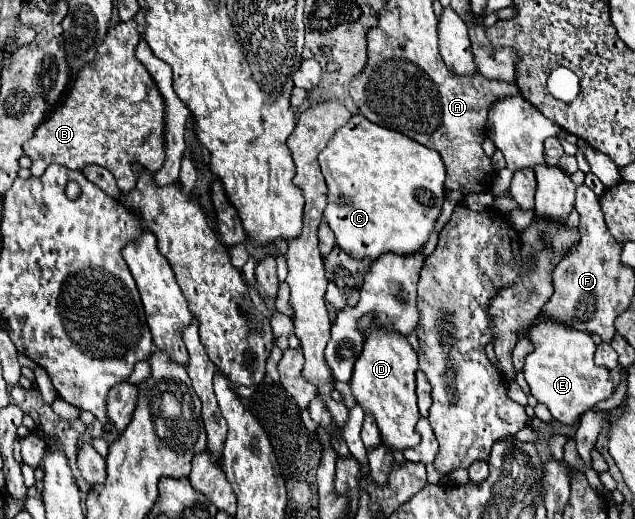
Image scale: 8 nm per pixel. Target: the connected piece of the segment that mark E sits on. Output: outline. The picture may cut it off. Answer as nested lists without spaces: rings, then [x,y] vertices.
[[[538,323],[536,327],[532,327],[530,335],[534,343],[534,353],[530,353],[524,359],[524,377],[530,385],[532,395],[538,399],[538,403],[544,403],[550,409],[556,421],[574,425],[588,409],[592,409],[596,403],[610,399],[614,395],[614,383],[612,383],[610,371],[594,363],[594,341],[590,339],[588,333],[576,331],[570,327],[560,327],[560,323],[542,323],[542,325]]]

